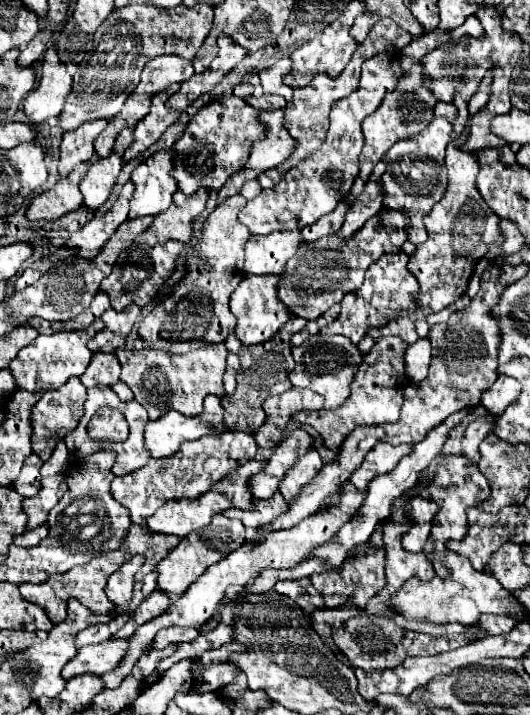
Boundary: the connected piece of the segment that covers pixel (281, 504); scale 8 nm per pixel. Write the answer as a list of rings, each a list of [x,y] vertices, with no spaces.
[[[279,491],[273,494],[271,500],[259,500],[254,497],[253,504],[254,506],[251,510],[243,511],[237,508],[229,508],[222,514],[228,518],[239,518],[245,527],[257,529],[270,523],[288,510],[288,504]]]

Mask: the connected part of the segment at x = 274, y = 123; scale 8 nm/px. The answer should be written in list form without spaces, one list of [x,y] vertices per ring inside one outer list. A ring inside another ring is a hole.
[[[265,110],[261,112],[261,122],[267,126],[267,136],[261,142],[251,146],[251,156],[247,168],[265,172],[269,168],[281,166],[291,154],[297,142],[289,132],[285,132],[285,112],[283,110]]]

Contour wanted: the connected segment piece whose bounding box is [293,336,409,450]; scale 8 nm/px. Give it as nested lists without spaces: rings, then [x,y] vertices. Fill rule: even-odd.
[[[387,336],[377,340],[371,352],[363,358],[363,364],[355,374],[355,380],[351,384],[351,398],[341,408],[305,412],[305,418],[303,412],[297,412],[293,420],[297,420],[299,424],[313,426],[325,438],[325,446],[329,446],[331,450],[339,450],[341,442],[345,440],[345,436],[349,436],[349,432],[353,432],[353,428],[397,422],[404,401],[404,389],[409,384],[409,378],[405,374],[405,360],[403,360],[405,350],[407,344],[397,336]]]

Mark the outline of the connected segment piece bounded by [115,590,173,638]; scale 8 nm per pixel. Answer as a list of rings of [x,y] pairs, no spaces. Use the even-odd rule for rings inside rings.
[[[155,590],[149,598],[145,598],[145,600],[137,606],[137,610],[133,612],[129,624],[127,624],[125,628],[121,628],[121,632],[117,632],[115,636],[129,638],[129,636],[137,630],[137,626],[141,626],[141,624],[145,624],[145,622],[157,618],[161,612],[165,612],[165,608],[169,608],[169,604],[173,604],[171,598],[165,596],[165,592]]]

